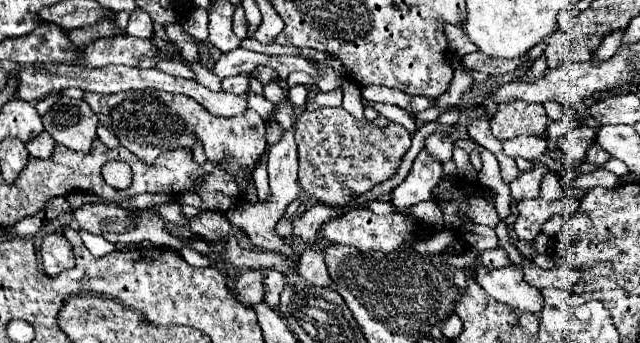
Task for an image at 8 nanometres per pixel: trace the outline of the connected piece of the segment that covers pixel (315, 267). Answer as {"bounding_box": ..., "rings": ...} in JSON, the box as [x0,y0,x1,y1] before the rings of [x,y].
{"bounding_box":[299,248,331,286],"rings":[[[305,248],[299,258],[299,274],[315,286],[331,286],[323,248]]]}

